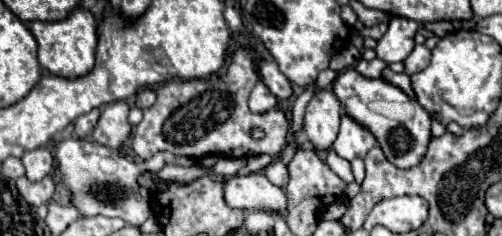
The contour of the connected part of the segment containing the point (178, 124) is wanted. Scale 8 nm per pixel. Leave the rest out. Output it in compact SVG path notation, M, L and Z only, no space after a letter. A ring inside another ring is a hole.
M242 48L234 52L226 74L202 80L172 80L158 86L156 104L144 110L144 118L136 126L132 150L142 160L148 160L162 150L194 160L212 154L220 154L226 158L250 158L258 154L270 154L272 158L278 158L278 154L286 146L290 124L280 110L270 110L266 114L252 114L248 110L248 96L258 80L260 76L254 64L254 56L250 54L250 50ZM252 126L260 126L266 132L266 138L250 138Z

